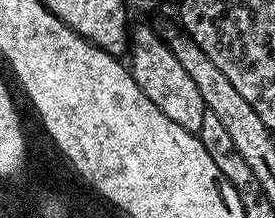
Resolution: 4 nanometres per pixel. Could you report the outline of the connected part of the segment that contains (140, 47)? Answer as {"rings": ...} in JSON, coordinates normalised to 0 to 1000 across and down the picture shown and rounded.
{"rings":[[[542,128],[480,133],[462,220],[462,307],[469,335],[491,358],[505,413],[622,541],[665,596],[716,606],[724,578],[738,578],[738,523],[753,509],[724,408],[709,394],[705,362],[665,321],[662,289],[622,248],[622,229],[600,202],[589,151],[553,147]]]}

